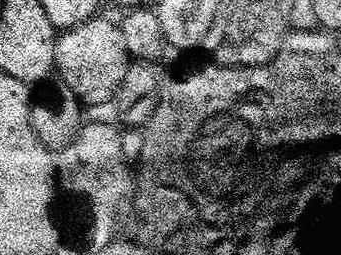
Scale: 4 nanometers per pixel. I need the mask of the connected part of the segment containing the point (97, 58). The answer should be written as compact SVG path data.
M101 18L85 19L73 27L64 28L53 41L53 65L56 74L82 101L108 100L125 72L127 56L117 24L112 18Z

